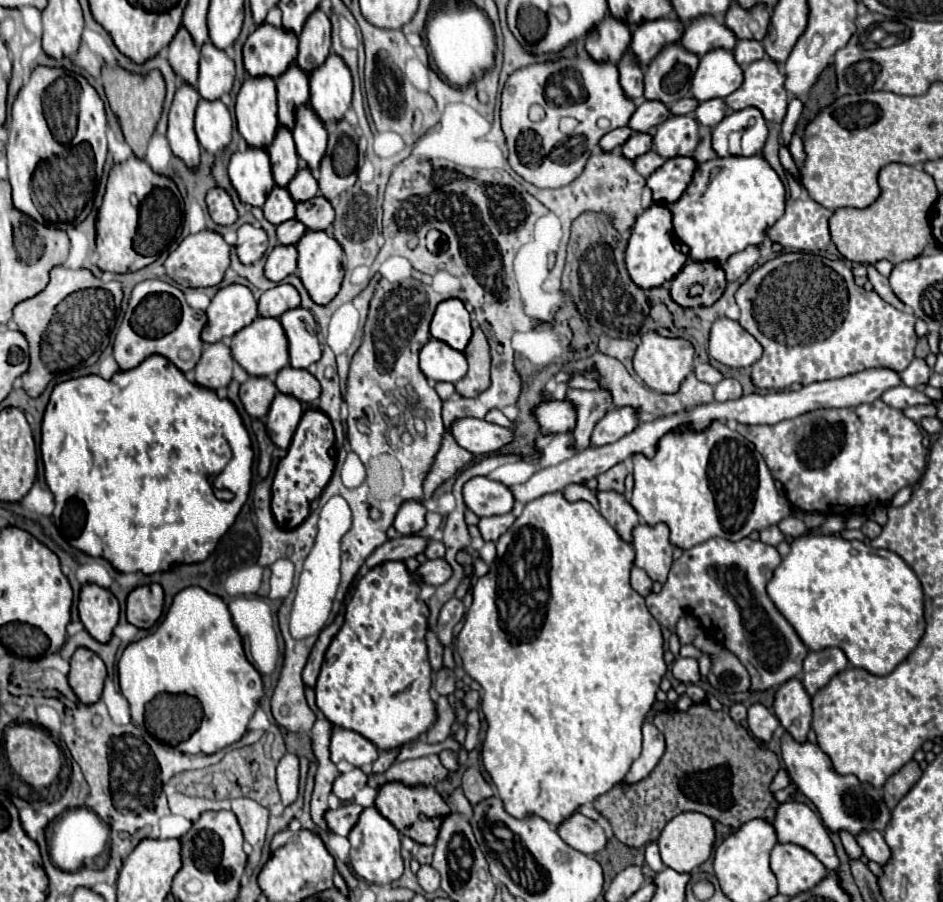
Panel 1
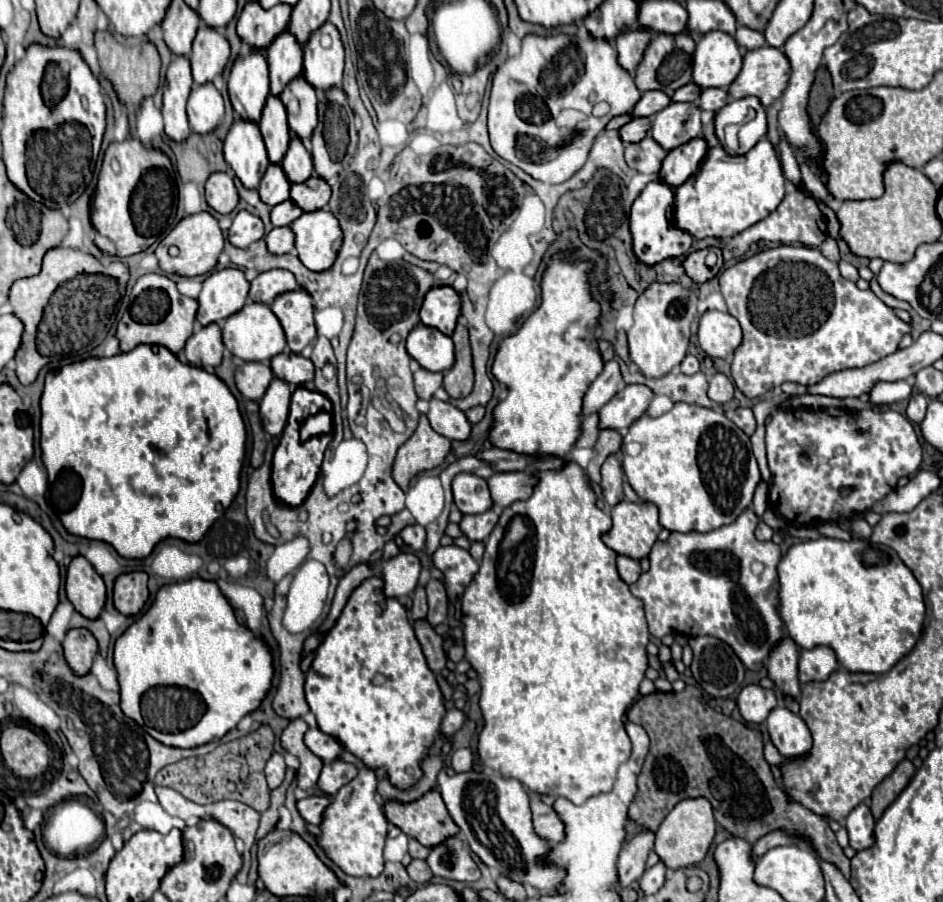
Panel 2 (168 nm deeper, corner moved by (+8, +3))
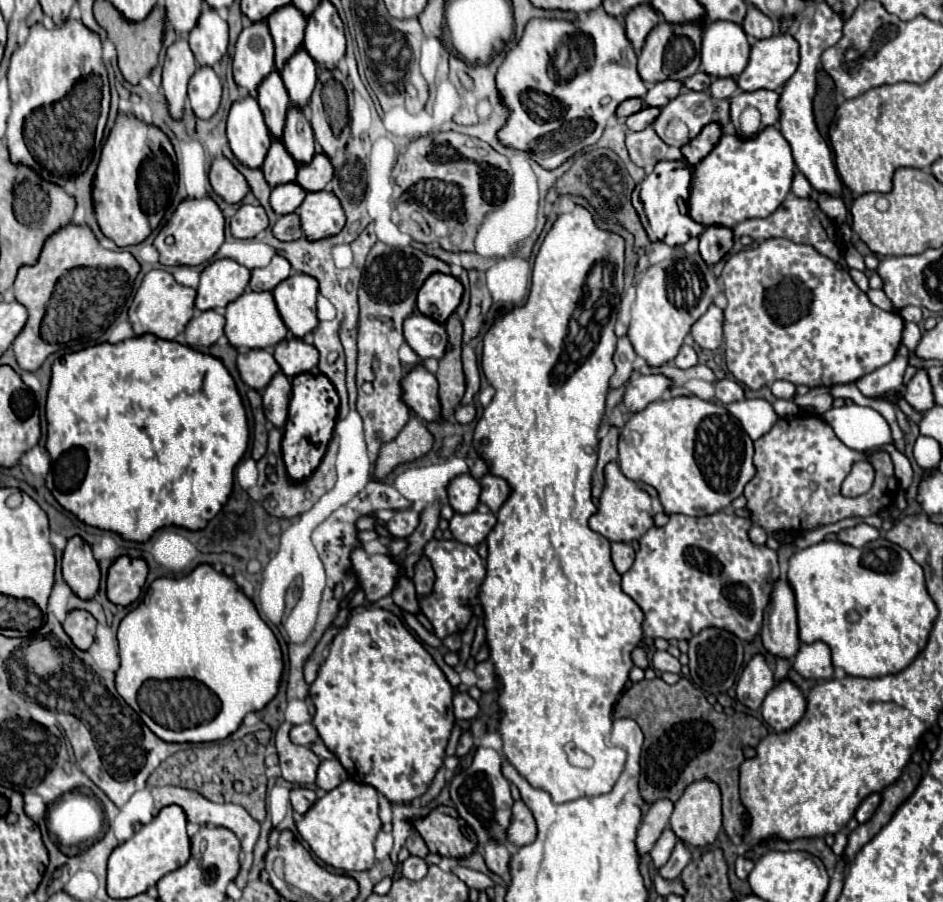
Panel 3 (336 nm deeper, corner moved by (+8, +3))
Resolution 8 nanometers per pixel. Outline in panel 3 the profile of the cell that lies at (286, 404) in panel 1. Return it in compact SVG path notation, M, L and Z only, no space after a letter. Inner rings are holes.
M281 371L271 379L271 383L263 389L263 407L267 419L275 427L283 427L287 421L287 407L289 407L289 395L291 395L291 379L287 375L281 375Z

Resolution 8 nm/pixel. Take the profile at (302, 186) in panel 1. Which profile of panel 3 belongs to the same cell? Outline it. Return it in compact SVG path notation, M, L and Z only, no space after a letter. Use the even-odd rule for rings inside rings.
M289 105L285 131L283 131L281 141L285 143L287 151L293 155L293 159L299 165L309 163L313 159L313 155L315 155L315 149L313 149L313 129L311 129L311 123L307 121L307 117L305 117L301 107Z

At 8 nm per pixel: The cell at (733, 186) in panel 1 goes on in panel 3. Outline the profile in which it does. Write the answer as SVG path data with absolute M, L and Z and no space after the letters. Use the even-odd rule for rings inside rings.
M765 127L757 133L757 137L739 137L739 135L723 135L715 149L695 165L695 183L691 183L691 197L689 197L689 215L703 223L705 227L723 223L725 227L735 227L745 219L753 217L767 217L771 215L791 191L791 181L795 175L795 163L791 159L791 147L787 147L785 137L777 127Z

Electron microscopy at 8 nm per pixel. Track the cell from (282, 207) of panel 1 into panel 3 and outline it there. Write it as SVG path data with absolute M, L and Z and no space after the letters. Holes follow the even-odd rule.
M273 139L261 169L271 187L275 187L279 183L291 183L291 181L295 181L295 175L297 175L297 163L289 155L289 151L285 149L281 139Z

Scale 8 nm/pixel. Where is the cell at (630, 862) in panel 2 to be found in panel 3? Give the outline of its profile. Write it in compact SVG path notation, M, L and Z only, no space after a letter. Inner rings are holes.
M659 799L659 801L651 803L651 809L643 817L643 823L637 833L637 849L641 855L651 851L651 847L659 839L661 831L669 825L671 813L673 813L673 803L669 799Z

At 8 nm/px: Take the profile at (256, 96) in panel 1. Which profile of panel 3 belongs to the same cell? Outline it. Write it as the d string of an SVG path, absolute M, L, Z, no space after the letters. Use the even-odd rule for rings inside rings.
M265 21L243 27L235 43L233 77L237 85L243 85L251 97L257 95L257 87L275 69L275 45Z

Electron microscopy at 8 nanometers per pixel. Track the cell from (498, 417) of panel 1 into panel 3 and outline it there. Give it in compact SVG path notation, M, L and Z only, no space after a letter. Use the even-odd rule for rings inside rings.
M459 405L457 409L455 409L455 419L459 421L459 423L471 423L473 419L475 419L475 405Z

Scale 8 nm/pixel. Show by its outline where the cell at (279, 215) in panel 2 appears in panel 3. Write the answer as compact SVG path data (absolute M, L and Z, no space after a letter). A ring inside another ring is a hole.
M295 181L277 185L271 189L271 207L275 209L277 215L293 213L303 203L305 195L307 195L307 191Z

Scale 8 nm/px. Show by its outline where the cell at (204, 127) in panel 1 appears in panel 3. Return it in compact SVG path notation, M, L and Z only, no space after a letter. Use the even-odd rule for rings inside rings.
M197 67L189 79L189 101L199 119L209 119L217 111L221 101L221 79L211 67Z

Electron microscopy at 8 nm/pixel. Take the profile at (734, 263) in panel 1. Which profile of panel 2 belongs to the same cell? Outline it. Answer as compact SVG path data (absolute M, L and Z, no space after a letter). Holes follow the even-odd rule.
M785 179L787 185L787 195L781 201L781 205L763 221L751 225L747 231L731 237L725 241L725 249L733 255L733 257L741 257L745 255L753 243L757 241L775 241L775 243L783 243L783 245L805 245L805 247L819 247L825 239L827 239L827 225L825 219L815 203L815 199L803 191L799 191L789 179Z

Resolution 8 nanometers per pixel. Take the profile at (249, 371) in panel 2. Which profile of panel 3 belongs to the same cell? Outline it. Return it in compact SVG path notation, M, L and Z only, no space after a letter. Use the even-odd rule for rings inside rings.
M239 349L237 367L241 379L257 391L263 391L271 377L281 369L269 349Z

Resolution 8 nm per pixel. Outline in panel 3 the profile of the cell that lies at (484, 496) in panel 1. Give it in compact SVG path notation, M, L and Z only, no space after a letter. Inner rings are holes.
M465 473L465 475L455 477L449 483L447 495L449 495L449 503L451 503L453 511L471 513L471 511L475 511L475 507L479 503L481 487L479 487L477 479L473 479L469 473Z

